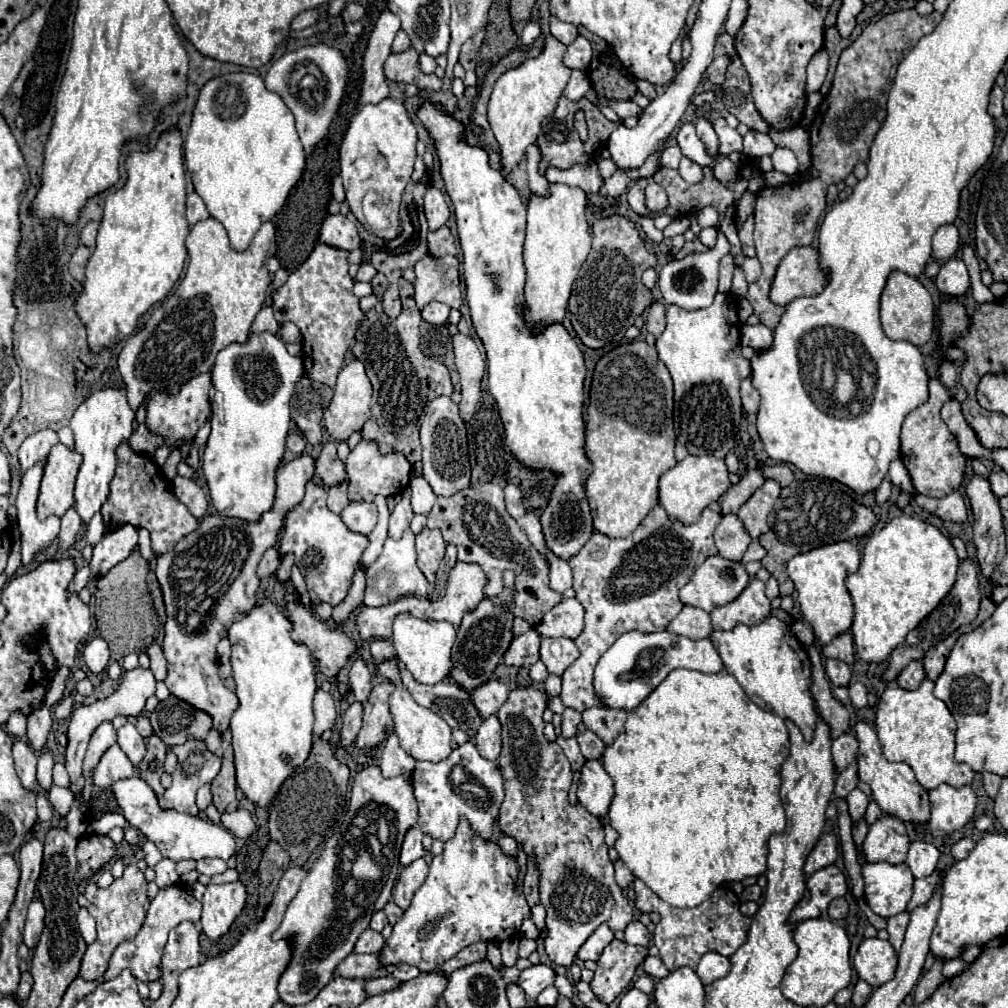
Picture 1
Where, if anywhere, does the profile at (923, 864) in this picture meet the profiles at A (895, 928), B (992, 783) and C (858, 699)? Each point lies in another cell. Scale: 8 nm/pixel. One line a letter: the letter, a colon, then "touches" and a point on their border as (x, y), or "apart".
A: apart
B: apart
C: apart

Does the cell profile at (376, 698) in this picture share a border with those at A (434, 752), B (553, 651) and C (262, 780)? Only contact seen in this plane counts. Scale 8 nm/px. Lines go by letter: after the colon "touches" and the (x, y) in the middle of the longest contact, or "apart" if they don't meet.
A: touches (388, 700)
B: apart
C: apart

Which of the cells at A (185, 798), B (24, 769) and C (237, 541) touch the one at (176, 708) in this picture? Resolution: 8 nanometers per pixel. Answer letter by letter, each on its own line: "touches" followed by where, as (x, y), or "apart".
A: touches (186, 741)
B: apart
C: touches (194, 707)

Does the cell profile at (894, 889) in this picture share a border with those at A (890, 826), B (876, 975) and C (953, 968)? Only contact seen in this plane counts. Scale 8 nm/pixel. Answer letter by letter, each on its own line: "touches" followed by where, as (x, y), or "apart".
A: touches (885, 861)
B: apart
C: apart

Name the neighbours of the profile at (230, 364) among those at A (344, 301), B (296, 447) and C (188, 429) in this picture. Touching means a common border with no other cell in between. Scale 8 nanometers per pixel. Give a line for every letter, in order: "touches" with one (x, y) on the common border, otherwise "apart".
A: touches (302, 365)
B: touches (286, 438)
C: touches (209, 395)

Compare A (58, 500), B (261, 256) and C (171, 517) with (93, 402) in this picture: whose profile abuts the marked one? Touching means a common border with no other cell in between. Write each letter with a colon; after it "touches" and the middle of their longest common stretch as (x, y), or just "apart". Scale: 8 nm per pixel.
A: touches (77, 474)
B: touches (127, 400)
C: touches (113, 475)

